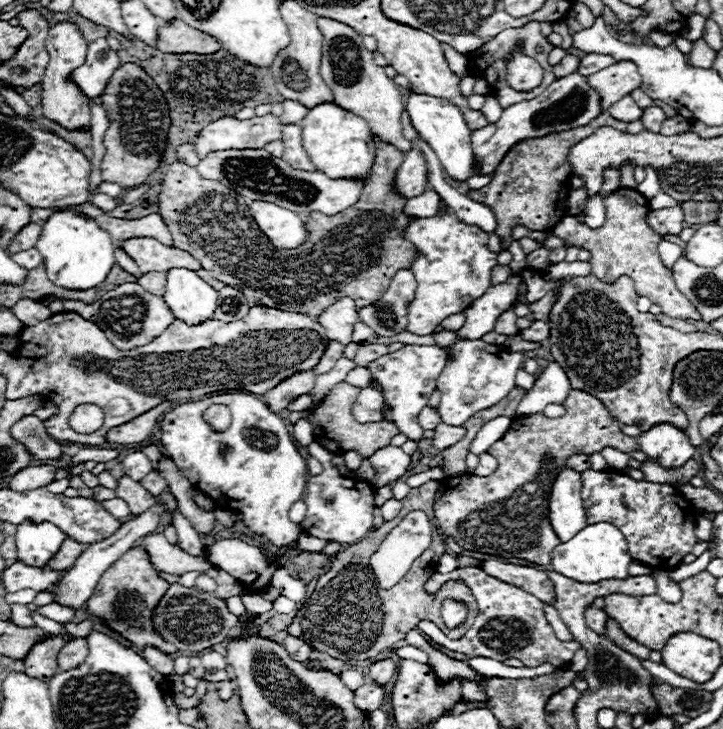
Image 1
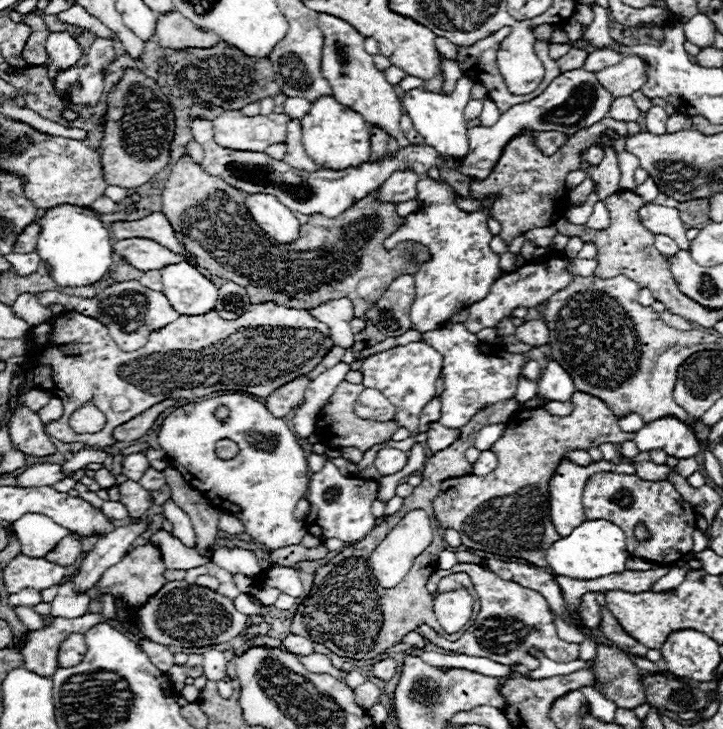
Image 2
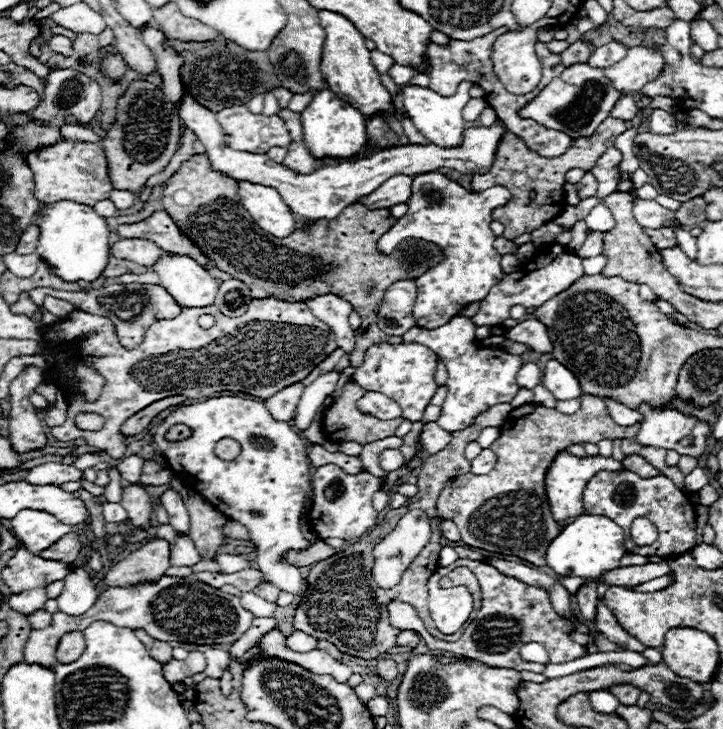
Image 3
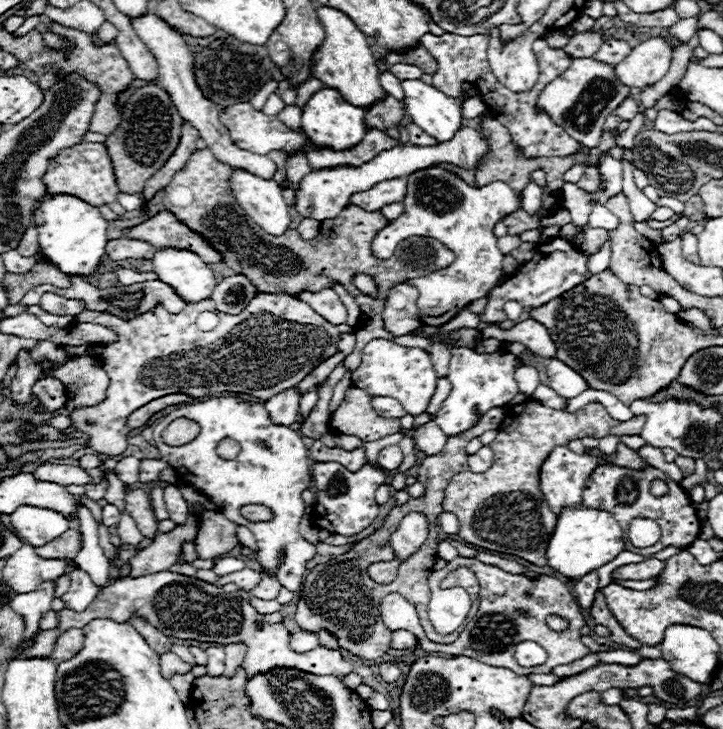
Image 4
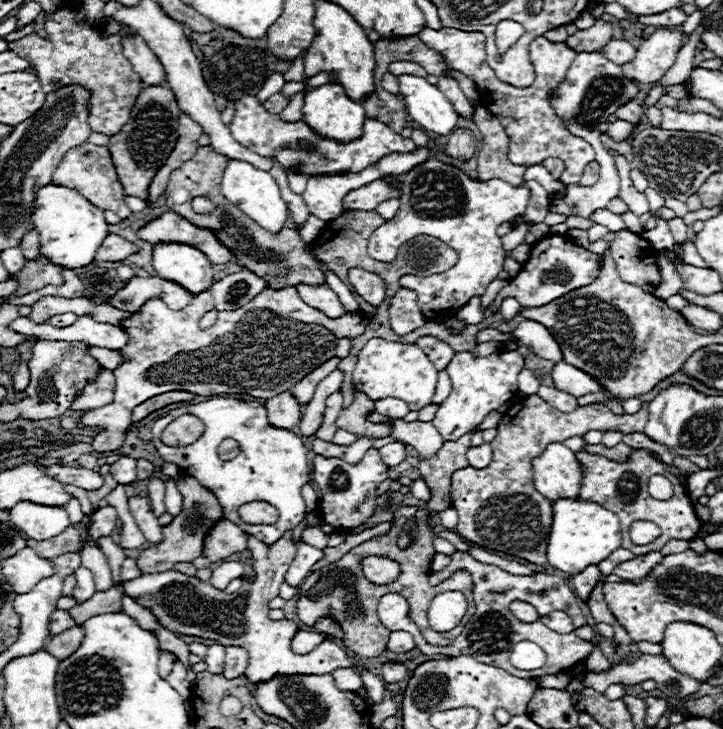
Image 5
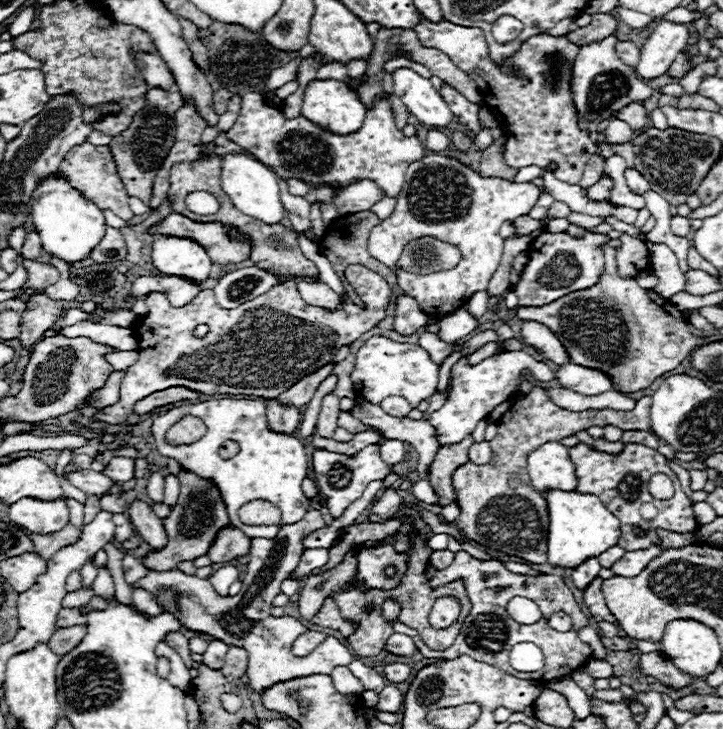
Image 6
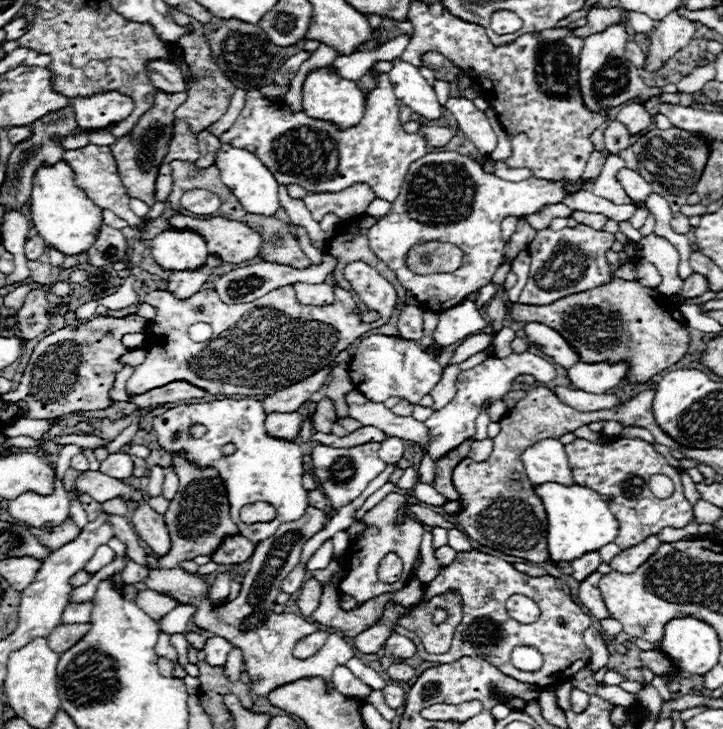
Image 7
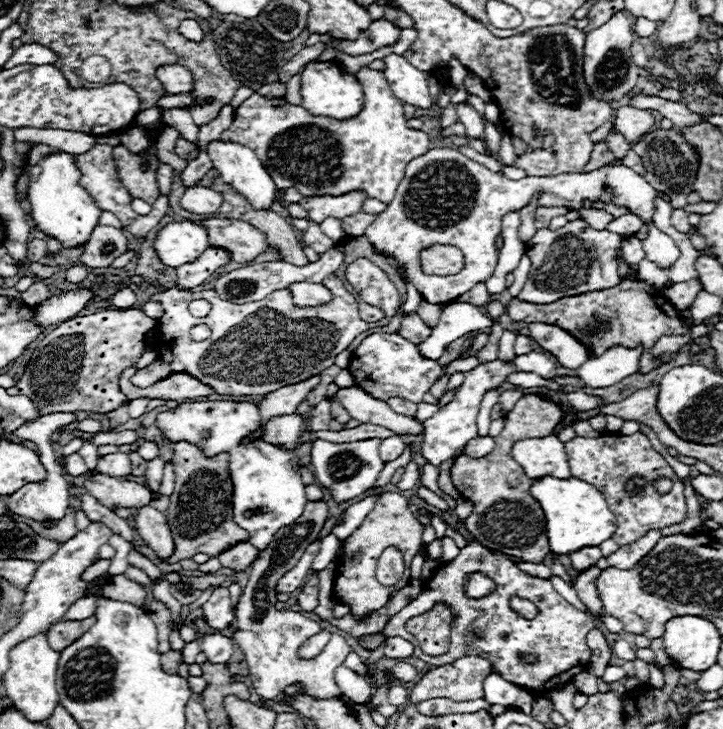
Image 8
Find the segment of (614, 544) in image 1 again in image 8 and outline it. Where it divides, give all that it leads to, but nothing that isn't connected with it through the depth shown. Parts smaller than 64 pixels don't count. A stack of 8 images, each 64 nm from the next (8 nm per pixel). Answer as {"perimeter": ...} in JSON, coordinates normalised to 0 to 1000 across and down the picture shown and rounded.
{"perimeter":[[[755,653],[750,658],[739,658],[733,675],[752,697],[761,757],[766,760],[791,760],[808,749],[830,749],[852,730],[852,708],[844,702],[835,680],[819,669],[819,664],[808,664],[797,656],[769,658]]]}

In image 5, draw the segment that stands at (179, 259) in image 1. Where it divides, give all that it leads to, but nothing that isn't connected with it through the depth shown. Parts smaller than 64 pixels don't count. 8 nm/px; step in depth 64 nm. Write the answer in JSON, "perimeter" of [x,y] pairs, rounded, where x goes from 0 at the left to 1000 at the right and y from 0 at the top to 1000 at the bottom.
{"perimeter":[[[149,321],[144,335],[138,337],[138,343],[133,346],[133,357],[149,357],[149,359],[163,359],[163,357],[172,357],[177,354],[180,348],[191,346],[191,337],[172,329],[169,324],[163,321]]]}

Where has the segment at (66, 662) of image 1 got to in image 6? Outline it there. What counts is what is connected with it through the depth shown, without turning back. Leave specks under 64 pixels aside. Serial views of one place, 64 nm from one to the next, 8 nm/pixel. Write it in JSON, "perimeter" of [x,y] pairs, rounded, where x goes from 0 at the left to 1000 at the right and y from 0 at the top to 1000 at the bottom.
{"perimeter":[[[100,859],[100,861],[80,861],[72,875],[66,878],[66,886],[72,889],[72,894],[77,894],[80,900],[89,900],[94,894],[100,894],[100,889],[105,889],[105,883],[111,883],[111,878],[116,875],[119,861],[116,859]]]}

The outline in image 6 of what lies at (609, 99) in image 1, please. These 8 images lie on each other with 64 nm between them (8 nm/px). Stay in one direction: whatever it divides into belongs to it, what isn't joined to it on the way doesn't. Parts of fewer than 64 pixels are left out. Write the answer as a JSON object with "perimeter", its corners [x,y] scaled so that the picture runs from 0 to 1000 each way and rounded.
{"perimeter":[[[929,30],[907,33],[905,44],[885,66],[885,85],[877,91],[880,102],[888,110],[916,104],[935,82],[938,71],[949,66],[952,52],[954,52],[952,33],[929,33]]]}

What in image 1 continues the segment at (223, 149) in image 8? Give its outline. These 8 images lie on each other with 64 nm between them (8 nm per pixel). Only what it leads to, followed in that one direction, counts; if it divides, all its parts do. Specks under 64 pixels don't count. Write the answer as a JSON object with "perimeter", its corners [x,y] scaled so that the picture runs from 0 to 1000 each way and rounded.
{"perimeter":[[[354,277],[346,280],[346,291],[357,313],[373,326],[382,340],[412,340],[426,329],[426,313],[409,291],[398,291],[382,280]]]}

